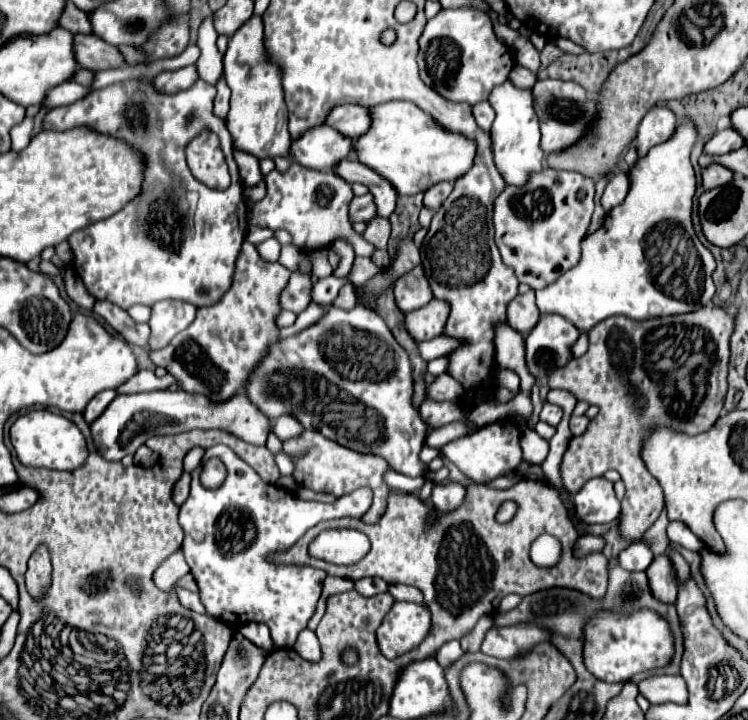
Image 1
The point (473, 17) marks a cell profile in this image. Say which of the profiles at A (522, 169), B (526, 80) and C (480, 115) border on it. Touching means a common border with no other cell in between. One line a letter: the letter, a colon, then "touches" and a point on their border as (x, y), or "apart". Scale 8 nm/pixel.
A: touches (495, 88)
B: touches (510, 71)
C: touches (480, 102)

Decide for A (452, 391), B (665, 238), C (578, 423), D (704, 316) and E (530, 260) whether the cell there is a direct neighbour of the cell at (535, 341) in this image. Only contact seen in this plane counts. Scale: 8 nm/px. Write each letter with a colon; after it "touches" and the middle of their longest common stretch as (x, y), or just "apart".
A: apart
B: touches (565, 318)
C: apart
D: touches (559, 367)
E: apart

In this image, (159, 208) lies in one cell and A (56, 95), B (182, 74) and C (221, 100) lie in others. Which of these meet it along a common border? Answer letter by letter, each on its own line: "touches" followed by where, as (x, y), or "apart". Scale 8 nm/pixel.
A: touches (68, 103)
B: touches (172, 93)
C: touches (213, 106)

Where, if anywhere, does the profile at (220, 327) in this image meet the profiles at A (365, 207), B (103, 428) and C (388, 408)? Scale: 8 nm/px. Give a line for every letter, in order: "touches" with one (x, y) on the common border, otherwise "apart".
A: apart
B: touches (209, 397)
C: touches (259, 361)

